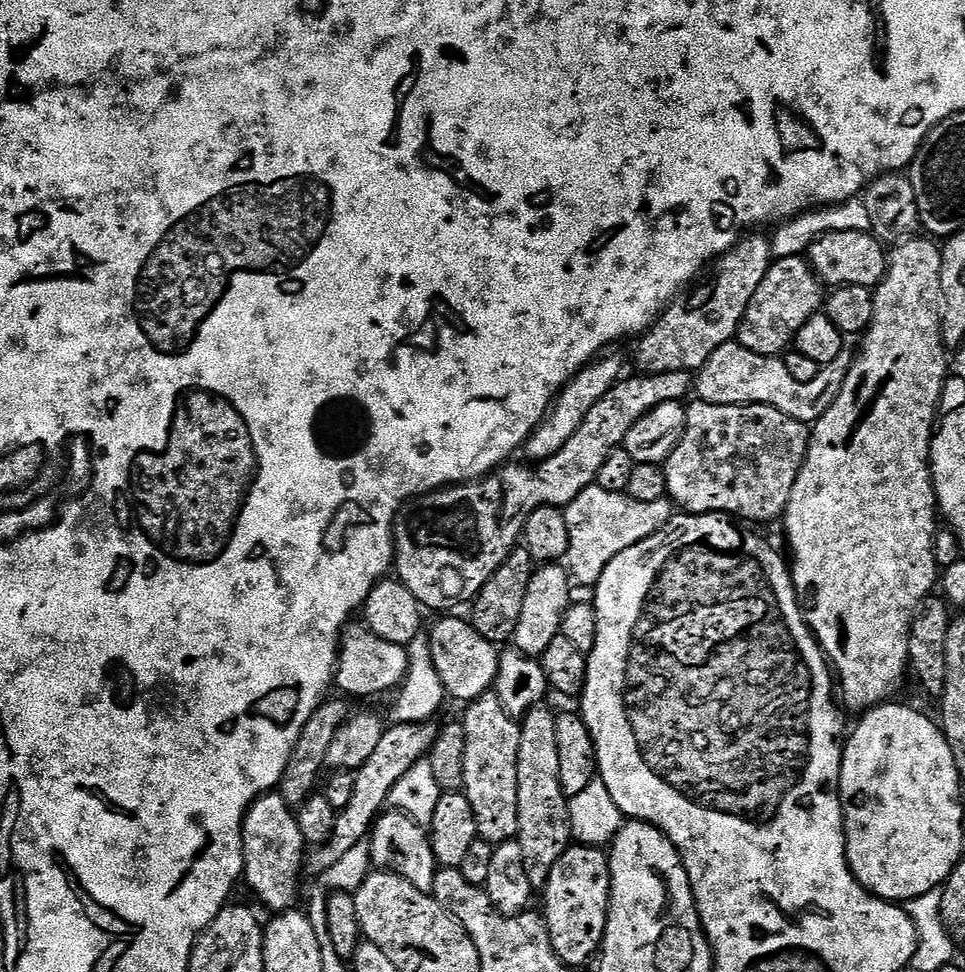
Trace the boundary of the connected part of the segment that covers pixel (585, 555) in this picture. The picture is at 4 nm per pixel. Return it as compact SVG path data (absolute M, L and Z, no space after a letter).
M593 486L588 488L574 502L563 509L563 516L568 531L568 548L564 562L571 579L588 588L595 587L613 558L640 544L652 540L667 524L674 519L674 505L671 499L658 502L634 502L622 492L607 492Z

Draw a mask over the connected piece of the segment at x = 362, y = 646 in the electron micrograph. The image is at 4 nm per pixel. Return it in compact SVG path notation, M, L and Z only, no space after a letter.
M360 622L349 623L344 629L336 657L334 684L337 689L340 687L345 692L341 692L345 697L380 696L391 688L399 689L407 674L408 653L405 645L378 638Z

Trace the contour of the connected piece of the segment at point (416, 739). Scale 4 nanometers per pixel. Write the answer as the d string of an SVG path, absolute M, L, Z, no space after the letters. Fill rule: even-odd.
M396 724L382 734L374 754L355 773L354 794L350 797L350 806L336 812L336 824L325 843L313 847L306 856L306 872L317 878L334 866L343 854L369 839L377 816L385 811L388 795L394 786L415 764L421 763L432 751L436 741L437 725L432 724Z

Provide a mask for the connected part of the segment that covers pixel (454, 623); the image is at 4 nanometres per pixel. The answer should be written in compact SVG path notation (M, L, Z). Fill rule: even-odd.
M444 618L435 624L428 635L431 660L449 699L454 698L462 704L469 704L495 685L499 672L499 657L496 655L495 645L484 640L467 619Z

